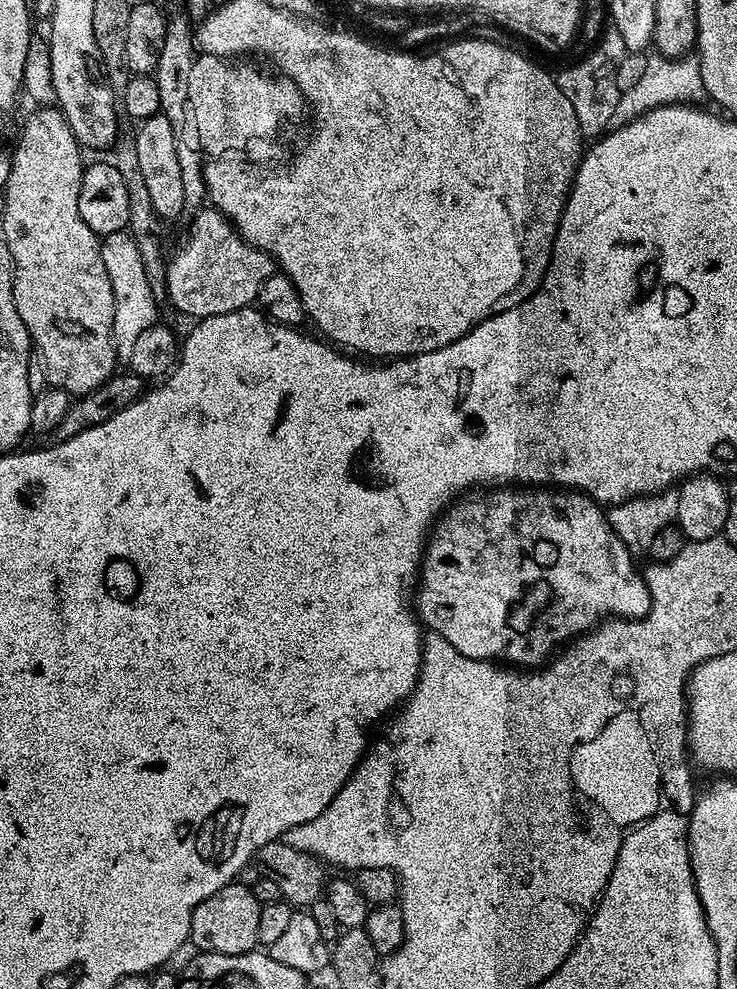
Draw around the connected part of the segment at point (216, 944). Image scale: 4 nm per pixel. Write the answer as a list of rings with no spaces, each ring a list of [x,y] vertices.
[[[233,882],[222,890],[210,894],[194,910],[190,918],[190,934],[188,935],[191,947],[196,947],[197,953],[213,952],[214,954],[246,954],[253,951],[260,944],[258,938],[258,914],[260,903],[254,898],[251,887],[247,883]]]

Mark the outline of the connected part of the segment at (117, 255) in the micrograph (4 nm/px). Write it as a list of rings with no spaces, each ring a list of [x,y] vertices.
[[[127,231],[115,232],[103,237],[100,242],[102,262],[106,262],[106,274],[110,274],[110,286],[114,290],[114,322],[112,323],[112,341],[116,347],[116,355],[127,362],[130,350],[134,350],[134,341],[150,326],[157,323],[158,309],[154,297],[150,294],[149,283],[146,282],[142,257],[135,238]]]

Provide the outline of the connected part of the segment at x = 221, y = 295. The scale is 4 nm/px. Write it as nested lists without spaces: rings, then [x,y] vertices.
[[[206,206],[199,209],[193,216],[195,218],[190,226],[184,246],[179,253],[176,252],[169,257],[166,265],[169,303],[190,316],[196,316],[195,318],[220,316],[222,313],[230,313],[236,309],[249,307],[259,297],[258,280],[264,272],[236,270],[236,244],[232,242],[234,238],[226,238],[228,236],[226,226],[231,220],[223,212]]]

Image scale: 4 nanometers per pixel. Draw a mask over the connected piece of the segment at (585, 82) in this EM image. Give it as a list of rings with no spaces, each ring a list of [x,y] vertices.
[[[608,30],[601,35],[596,48],[589,56],[581,58],[577,64],[564,68],[555,73],[556,85],[566,94],[570,106],[574,106],[574,118],[578,118],[581,137],[596,138],[605,131],[618,104],[621,90],[616,81],[616,68],[626,55],[622,38],[614,30]]]

